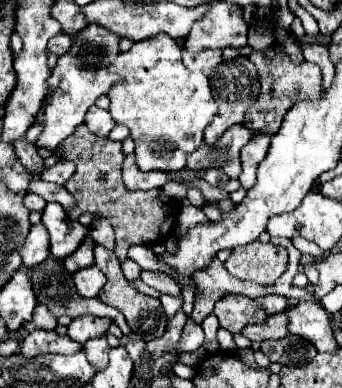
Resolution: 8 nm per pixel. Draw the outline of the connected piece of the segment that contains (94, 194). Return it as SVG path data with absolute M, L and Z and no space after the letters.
M80 125L64 143L58 147L62 151L62 159L72 161L76 165L76 173L66 181L66 189L78 201L78 207L68 209L68 219L78 219L82 213L100 215L100 219L108 219L116 231L116 257L120 261L126 259L126 251L130 245L150 245L158 243L162 237L170 235L176 223L176 215L180 211L176 201L164 197L162 189L152 191L128 191L122 183L122 143L110 141L106 137L96 137L88 131L86 125Z

